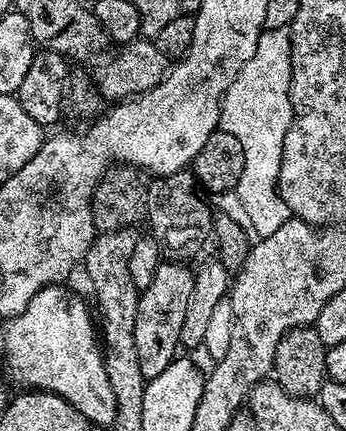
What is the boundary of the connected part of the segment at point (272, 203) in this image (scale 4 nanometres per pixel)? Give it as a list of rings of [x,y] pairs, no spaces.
[[[264,29],[257,41],[257,49],[253,49],[253,57],[249,57],[249,61],[241,65],[241,73],[237,73],[233,85],[229,85],[225,93],[219,110],[219,127],[225,133],[233,133],[233,137],[241,141],[241,149],[255,151],[255,155],[267,155],[267,163],[259,163],[259,167],[251,167],[251,163],[245,163],[241,176],[251,175],[251,179],[267,179],[267,231],[273,233],[277,233],[277,229],[281,229],[281,225],[285,225],[285,221],[292,218],[291,210],[287,208],[279,192],[285,133],[289,133],[291,128],[291,117],[291,29]]]

